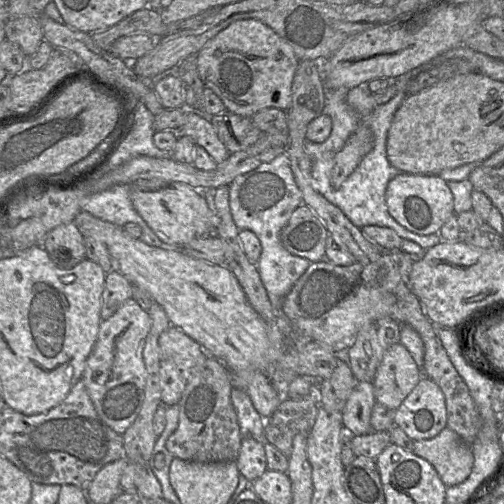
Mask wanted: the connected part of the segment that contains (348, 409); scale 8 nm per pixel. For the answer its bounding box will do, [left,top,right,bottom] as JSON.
[341,381,376,436]

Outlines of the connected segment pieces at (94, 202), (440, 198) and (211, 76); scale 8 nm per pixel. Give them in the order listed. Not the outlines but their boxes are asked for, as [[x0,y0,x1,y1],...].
[[80,185,179,250],[385,173,455,235],[197,19,299,117]]

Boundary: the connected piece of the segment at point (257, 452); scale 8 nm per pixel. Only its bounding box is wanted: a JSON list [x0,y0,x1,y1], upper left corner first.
[236,437,267,482]

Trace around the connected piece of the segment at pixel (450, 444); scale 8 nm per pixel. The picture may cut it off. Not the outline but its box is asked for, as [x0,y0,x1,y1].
[413,427,474,487]

